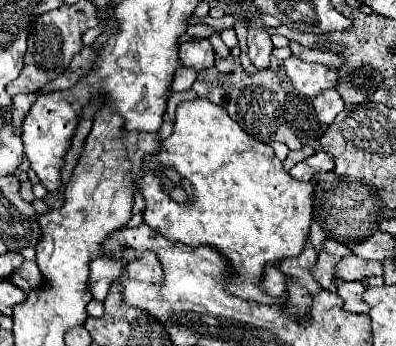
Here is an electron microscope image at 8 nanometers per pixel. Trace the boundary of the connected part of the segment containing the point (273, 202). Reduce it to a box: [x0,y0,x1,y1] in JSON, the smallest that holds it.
[140,97,312,303]

